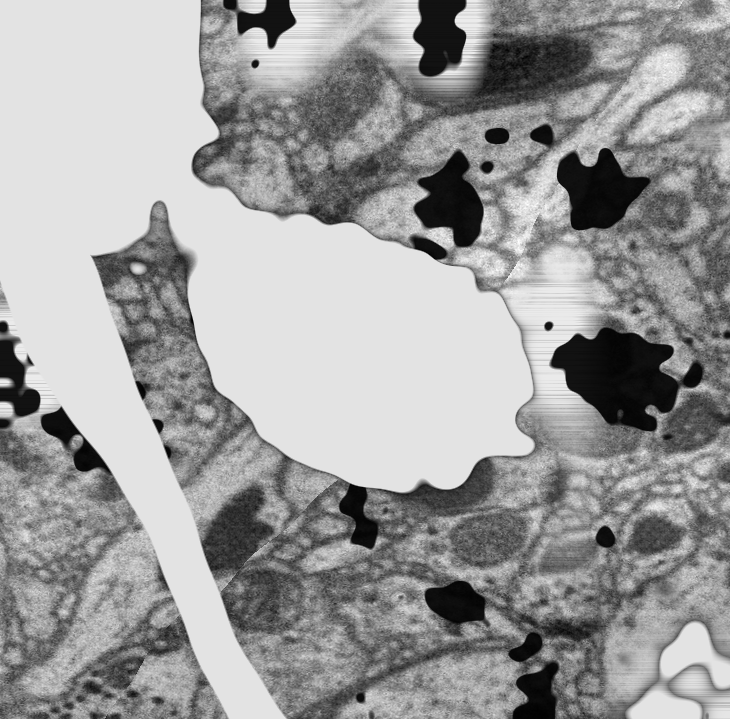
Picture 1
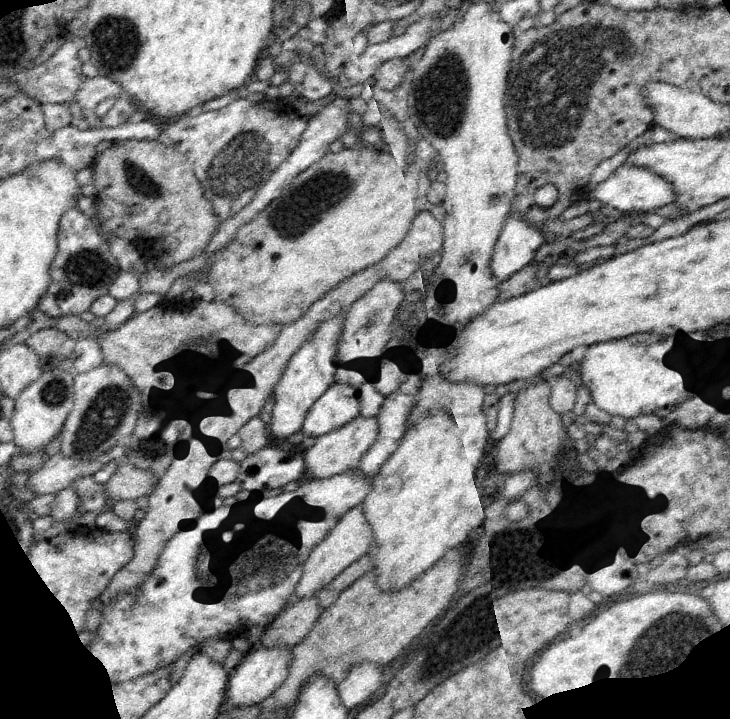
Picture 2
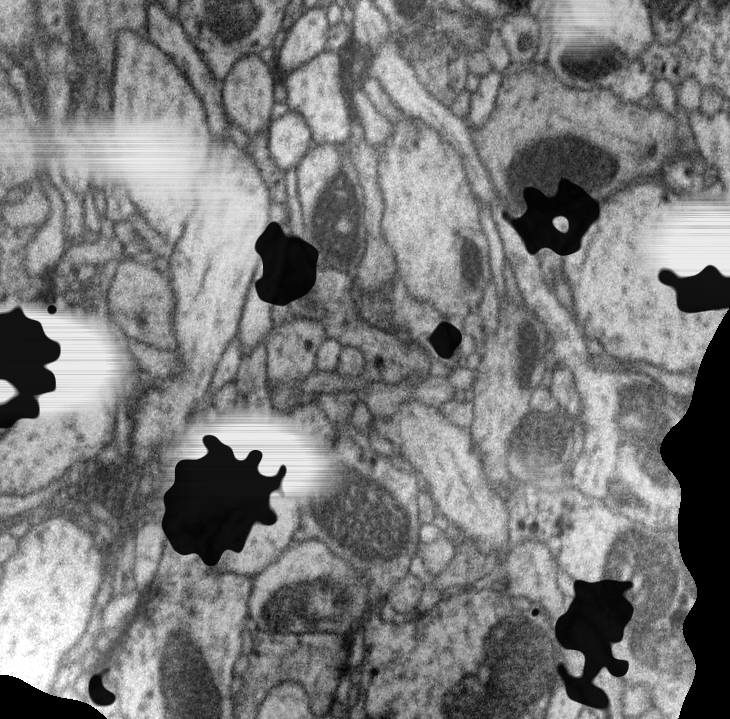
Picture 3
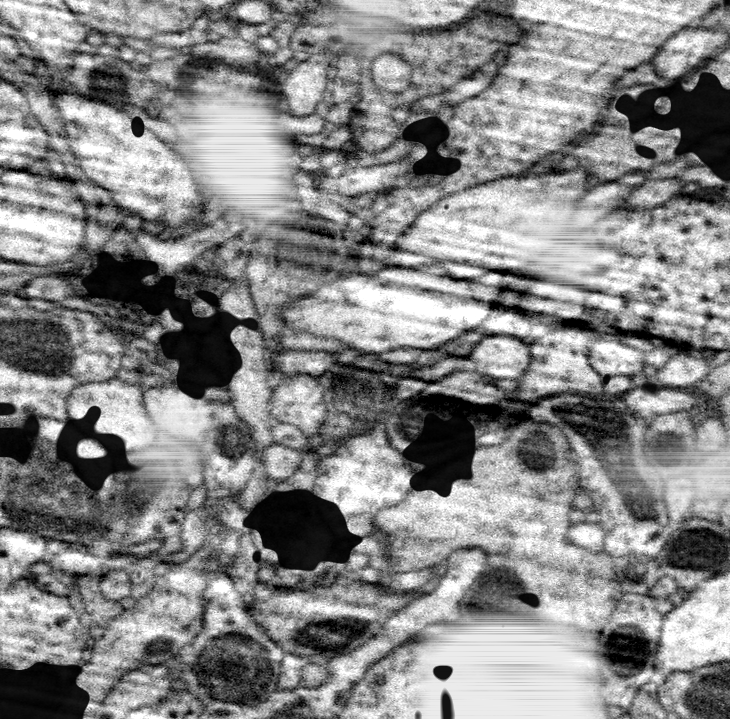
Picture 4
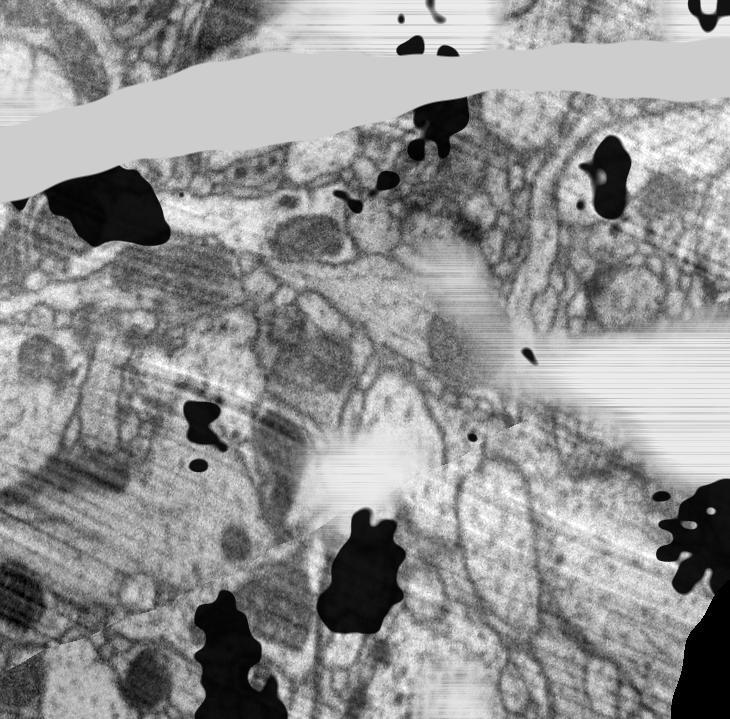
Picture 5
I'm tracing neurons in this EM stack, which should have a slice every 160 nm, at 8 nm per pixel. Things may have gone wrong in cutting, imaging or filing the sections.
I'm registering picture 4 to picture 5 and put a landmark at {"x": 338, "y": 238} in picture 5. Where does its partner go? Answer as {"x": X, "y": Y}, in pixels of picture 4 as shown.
{"x": 226, "y": 395}

